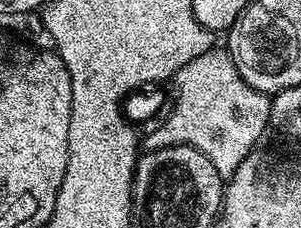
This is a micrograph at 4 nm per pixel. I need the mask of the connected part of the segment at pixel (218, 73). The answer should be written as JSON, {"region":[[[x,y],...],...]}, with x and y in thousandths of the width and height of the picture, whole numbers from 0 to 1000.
{"region":[[[704,211],[625,263],[578,329],[571,373],[591,390],[571,412],[578,469],[548,504],[542,557],[482,596],[482,654],[635,640],[704,702],[704,737],[741,789],[761,785],[814,693],[847,671],[857,605],[887,583],[897,430],[804,346],[748,211]]]}

